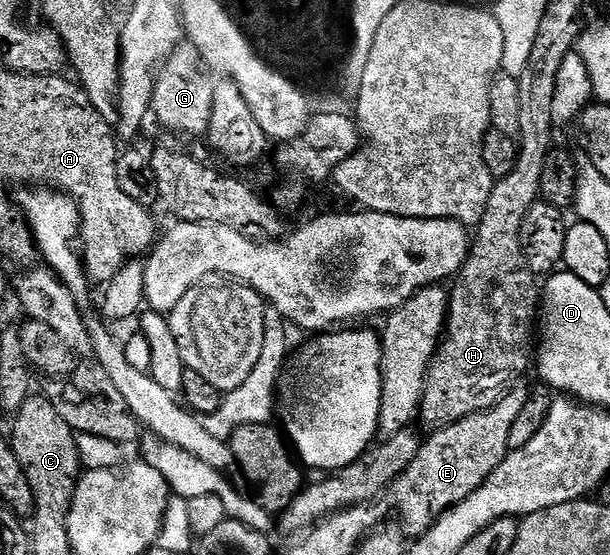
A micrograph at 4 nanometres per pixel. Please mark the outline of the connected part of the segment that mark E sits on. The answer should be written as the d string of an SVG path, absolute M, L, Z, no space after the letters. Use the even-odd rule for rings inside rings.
M521 388L510 389L498 405L440 426L434 437L426 436L422 440L419 455L415 455L404 475L390 485L387 494L387 502L391 508L397 509L401 516L400 524L410 538L423 536L448 509L463 503L467 495L479 491L491 471L495 471L495 467L509 456L511 427L529 398L529 389Z

